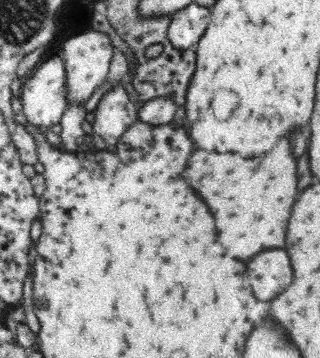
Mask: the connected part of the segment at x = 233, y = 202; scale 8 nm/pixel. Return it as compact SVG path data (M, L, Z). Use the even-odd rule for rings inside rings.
M282 139L270 153L264 153L256 159L242 159L232 153L208 151L192 151L188 157L184 181L210 207L210 213L216 219L216 229L228 237L226 241L230 241L224 245L234 253L234 257L240 255L240 261L250 261L256 253L270 247L284 247L286 225L298 195L296 161L290 151L292 147L288 139ZM226 217L236 219L232 219L230 225L224 225Z

